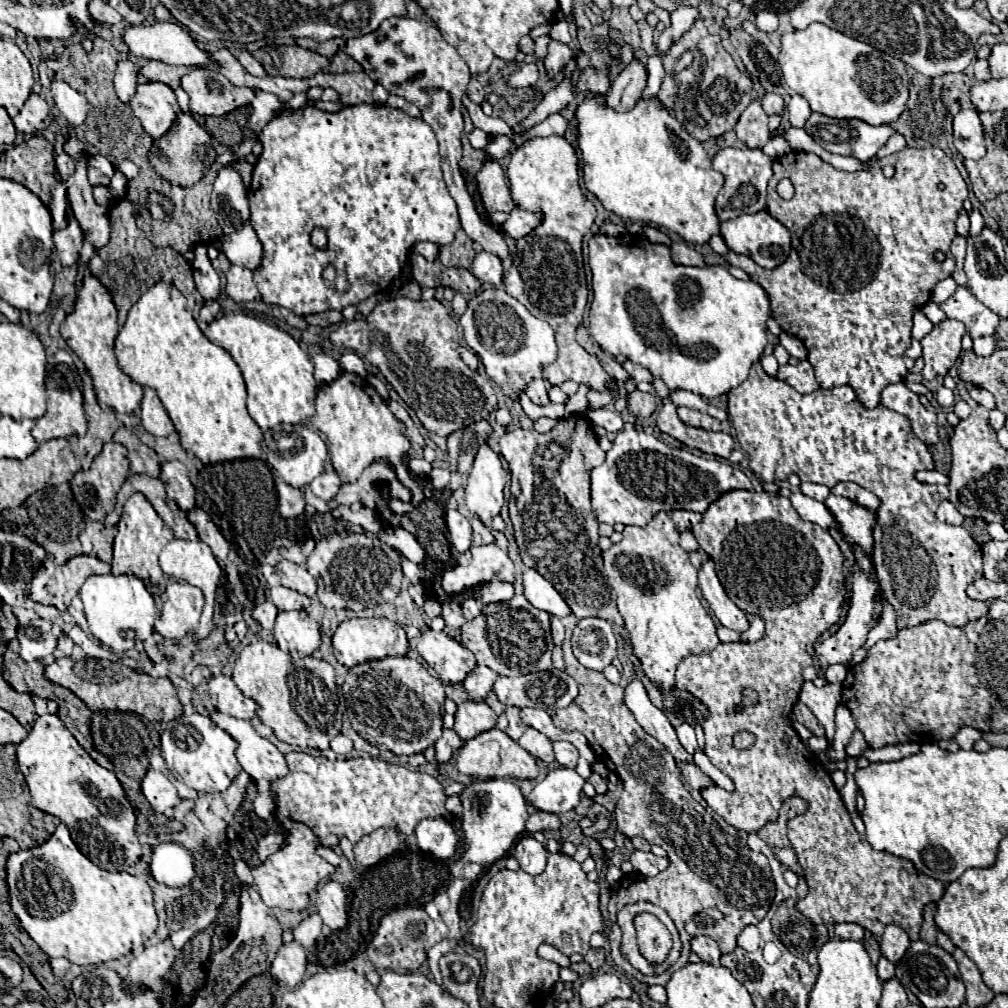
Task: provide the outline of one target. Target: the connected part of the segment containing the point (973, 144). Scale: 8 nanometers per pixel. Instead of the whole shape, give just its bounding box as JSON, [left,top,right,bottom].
[954,109,986,159]

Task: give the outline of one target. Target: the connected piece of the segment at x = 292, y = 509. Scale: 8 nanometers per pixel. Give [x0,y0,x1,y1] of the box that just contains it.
[276,479,306,519]

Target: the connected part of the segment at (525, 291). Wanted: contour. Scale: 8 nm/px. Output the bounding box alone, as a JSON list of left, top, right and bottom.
[504,135,612,391]

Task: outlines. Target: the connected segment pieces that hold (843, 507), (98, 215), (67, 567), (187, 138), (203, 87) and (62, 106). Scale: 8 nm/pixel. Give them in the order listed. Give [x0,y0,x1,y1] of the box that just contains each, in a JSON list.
[[824,493,876,561],[63,133,110,287],[56,555,110,607],[148,113,216,187],[182,69,252,115],[52,81,88,127]]

